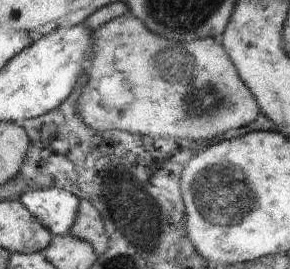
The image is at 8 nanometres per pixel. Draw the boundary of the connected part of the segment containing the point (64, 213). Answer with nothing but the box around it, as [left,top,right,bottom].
[22,188,82,236]

